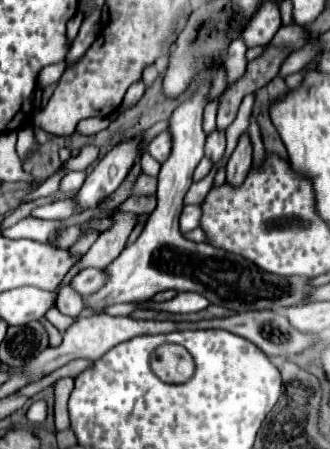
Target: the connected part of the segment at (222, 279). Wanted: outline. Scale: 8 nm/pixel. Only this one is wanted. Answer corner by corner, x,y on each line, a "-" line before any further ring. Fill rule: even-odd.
204,84
190,100
180,104
170,118
170,134
172,134
172,154
161,165
158,174
158,206
150,214
142,234
138,240
122,250
122,254
106,268
110,278
102,290
86,298
88,306
108,306
118,302
146,302
154,294
162,290
192,290
206,296
212,304
224,306
234,312
248,310
282,310
290,306
298,306
306,300
310,292
310,278
290,276
280,278
276,274
264,272
258,268
258,284
256,284
256,264
250,260
230,254
224,250
216,250
214,246
202,246
198,242
190,242
182,236
178,228
178,216
182,212
182,200
193,182
193,173
198,162
204,156
204,140
206,134
202,130
202,112
206,106
206,94
210,84

